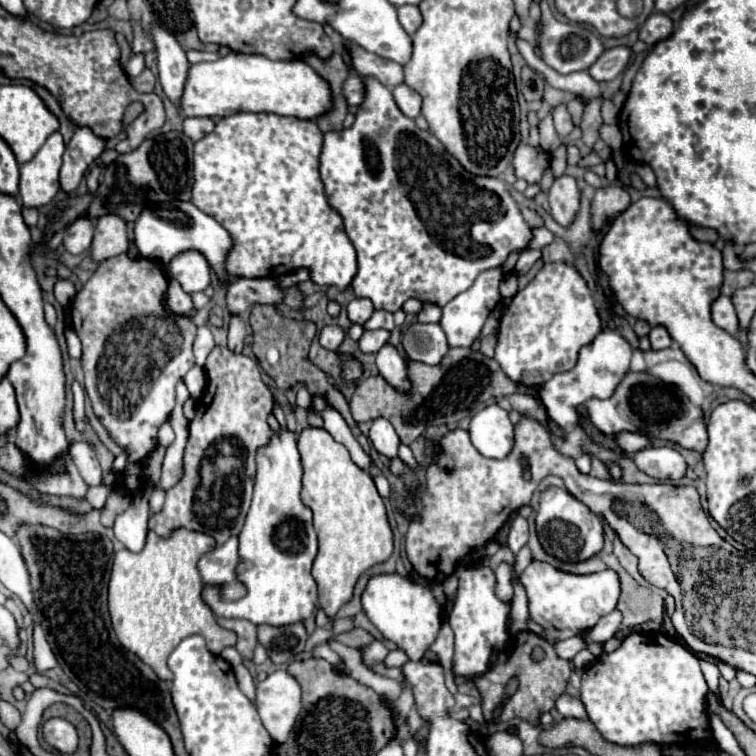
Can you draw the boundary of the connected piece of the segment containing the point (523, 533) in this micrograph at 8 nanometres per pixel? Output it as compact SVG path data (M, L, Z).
M517 515L511 521L511 529L509 529L509 535L507 535L507 547L513 551L513 555L517 555L519 549L527 543L527 537L529 537L527 519L523 519L521 515Z

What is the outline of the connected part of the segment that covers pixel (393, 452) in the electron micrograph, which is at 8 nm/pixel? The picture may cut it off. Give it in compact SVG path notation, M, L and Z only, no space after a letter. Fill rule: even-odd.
M375 419L369 431L369 439L373 443L373 447L385 455L387 459L397 457L397 449L399 449L399 437L393 429L393 425L387 419Z

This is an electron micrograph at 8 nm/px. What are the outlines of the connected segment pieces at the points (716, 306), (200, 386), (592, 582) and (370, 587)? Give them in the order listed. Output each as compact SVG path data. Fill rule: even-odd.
M719 295L713 305L711 305L711 317L713 317L713 323L717 327L721 327L723 331L735 335L737 333L737 315L735 315L735 309L733 309L733 303L727 295Z
M193 367L193 369L189 369L187 371L187 375L185 375L185 385L187 385L187 389L189 389L189 393L191 393L191 397L193 399L199 399L199 395L203 393L203 389L205 389L205 383L207 383L207 377L205 377L205 369L203 367Z
M531 561L525 567L521 579L527 589L531 619L543 627L541 637L547 639L551 645L591 629L603 615L615 609L621 591L617 573L611 569L589 575L577 575L561 571L547 561Z
M373 575L361 595L361 605L367 619L381 631L381 635L393 641L413 661L423 659L425 651L435 643L435 637L441 629L441 605L427 587L417 585L407 575Z

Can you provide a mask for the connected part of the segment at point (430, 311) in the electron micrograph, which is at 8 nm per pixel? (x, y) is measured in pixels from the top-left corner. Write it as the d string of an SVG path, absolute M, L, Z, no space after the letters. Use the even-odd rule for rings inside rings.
M423 303L423 309L421 309L421 313L417 317L419 317L419 323L439 323L441 309L437 305Z

